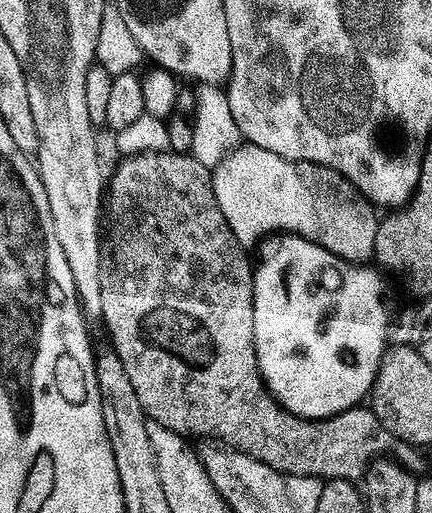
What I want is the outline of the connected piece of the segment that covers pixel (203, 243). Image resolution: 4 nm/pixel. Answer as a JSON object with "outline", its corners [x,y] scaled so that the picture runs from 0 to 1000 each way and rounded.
{"outline":[[[387,296],[373,300],[324,300],[306,306],[289,306],[282,320],[269,331],[269,341],[257,341],[255,353],[245,363],[245,462],[236,472],[236,485],[241,489],[241,503],[231,511],[231,536],[236,538],[236,608],[241,610],[236,628],[238,634],[250,634],[250,651],[259,657],[257,680],[271,690],[282,702],[282,710],[292,717],[292,733],[301,733],[301,749],[310,749],[310,764],[319,764],[319,780],[329,788],[336,809],[350,821],[363,823],[375,834],[384,834],[394,842],[419,850],[433,850],[438,856],[444,854],[472,854],[463,858],[498,858],[502,864],[516,865],[535,875],[560,881],[569,889],[579,889],[588,897],[597,897],[606,904],[616,904],[625,912],[634,912],[644,922],[664,930],[731,930],[762,940],[769,938],[806,938],[822,943],[833,943],[845,938],[852,930],[852,918],[870,906],[873,901],[882,899],[898,885],[912,869],[912,856],[905,844],[894,838],[877,825],[875,811],[856,795],[826,795],[819,799],[803,799],[792,803],[782,811],[771,815],[748,815],[729,823],[715,815],[692,815],[681,811],[662,795],[653,795],[646,784],[630,774],[630,766],[620,762],[618,749],[611,747],[611,735],[602,723],[602,712],[597,710],[597,686],[593,684],[593,657],[588,655],[588,546],[593,536],[588,532],[588,511],[574,505],[567,474],[553,472],[542,460],[542,452],[532,444],[532,437],[523,429],[523,421],[514,421],[514,405],[505,405],[505,382],[495,374],[495,359],[491,357],[493,333],[479,331],[468,320],[458,320],[458,312],[444,306],[442,298],[426,296],[426,300],[403,300],[405,296]]]}

